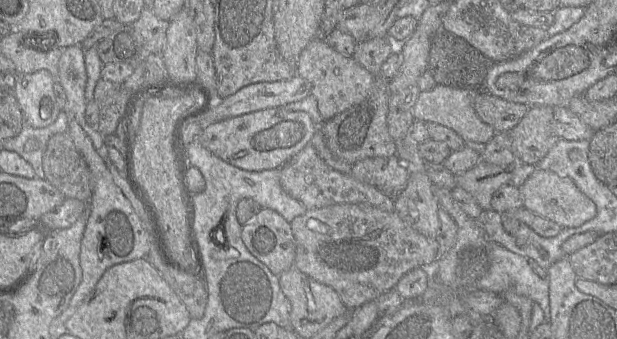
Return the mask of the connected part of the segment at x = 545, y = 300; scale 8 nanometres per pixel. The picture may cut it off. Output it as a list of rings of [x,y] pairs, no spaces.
[[[489,245],[489,266],[476,288],[497,294],[512,290],[539,304],[550,321],[549,280],[539,277],[528,263],[529,257],[513,253],[505,247]]]

